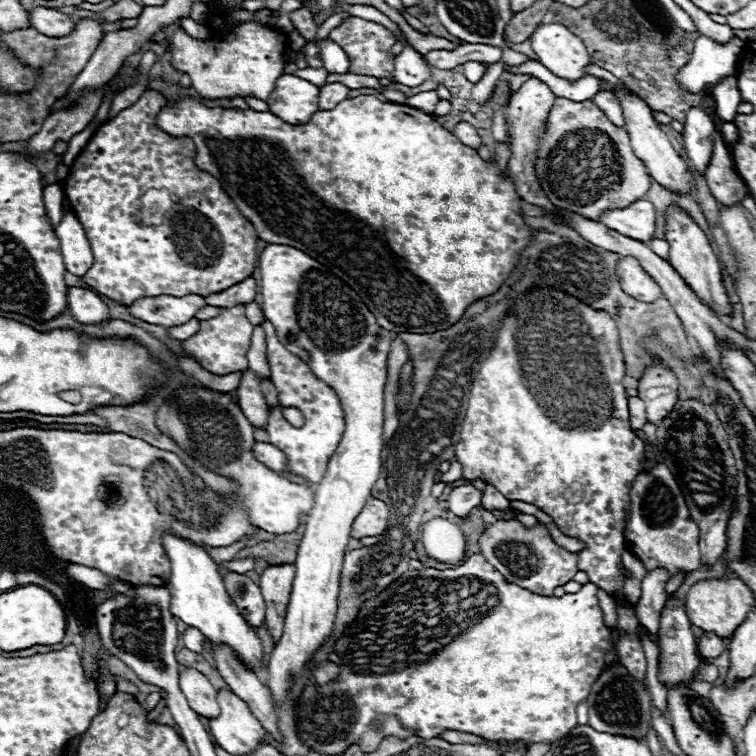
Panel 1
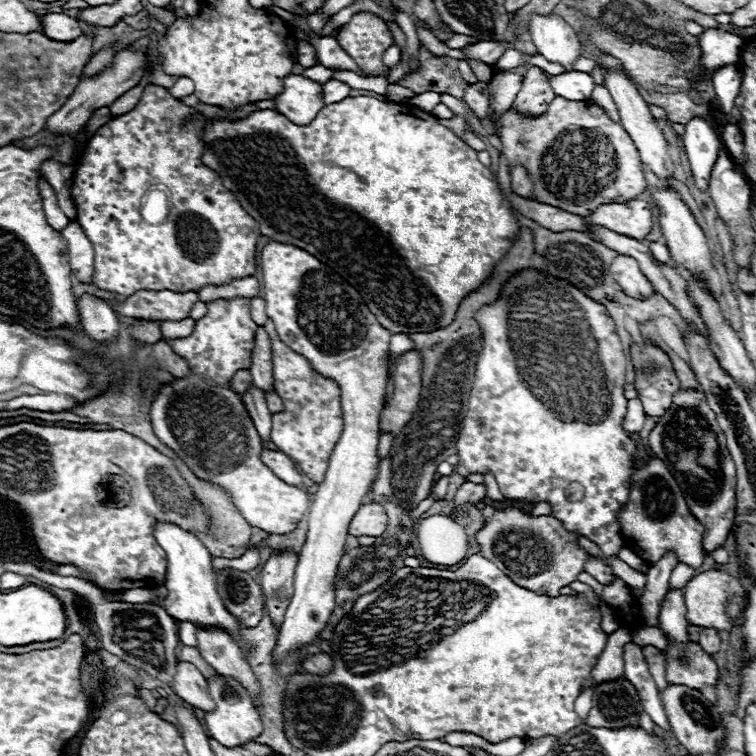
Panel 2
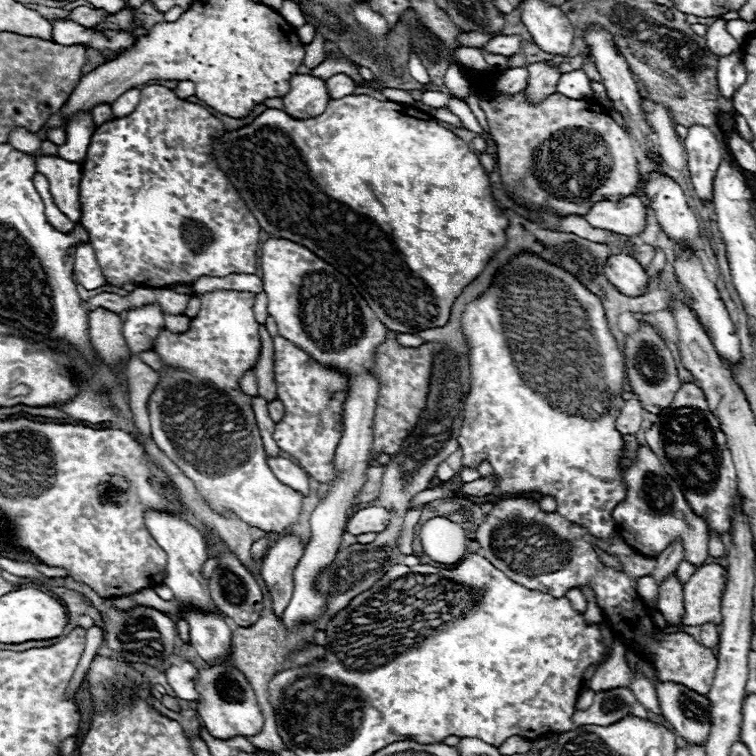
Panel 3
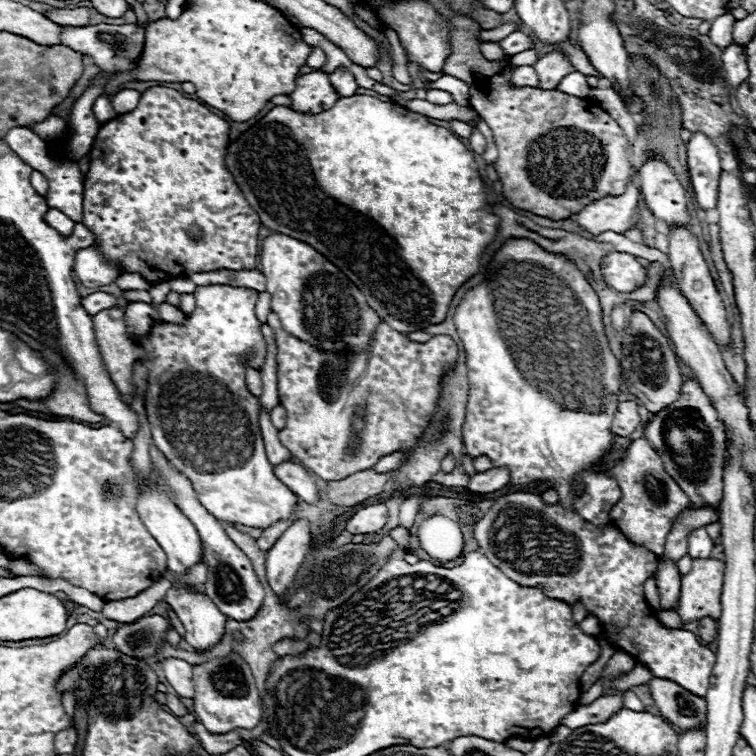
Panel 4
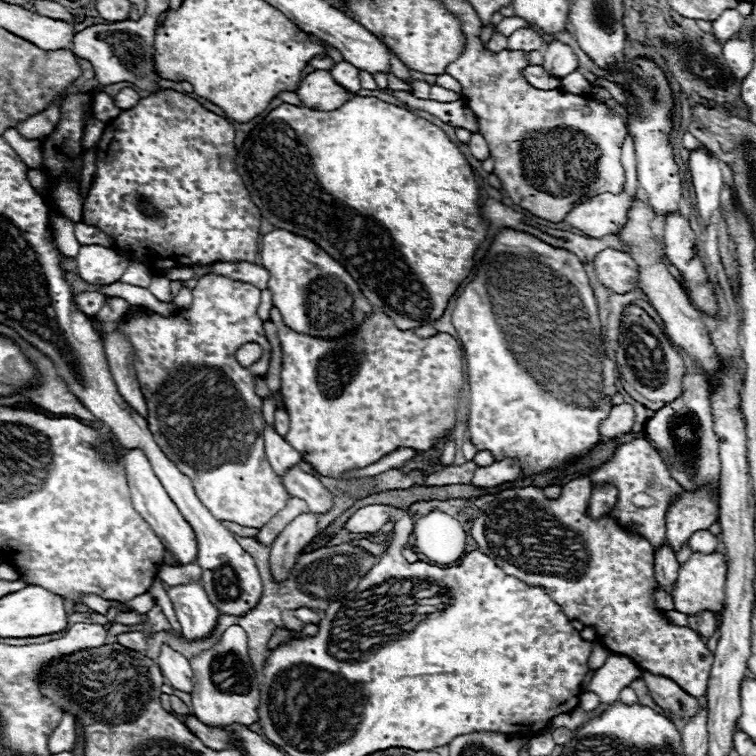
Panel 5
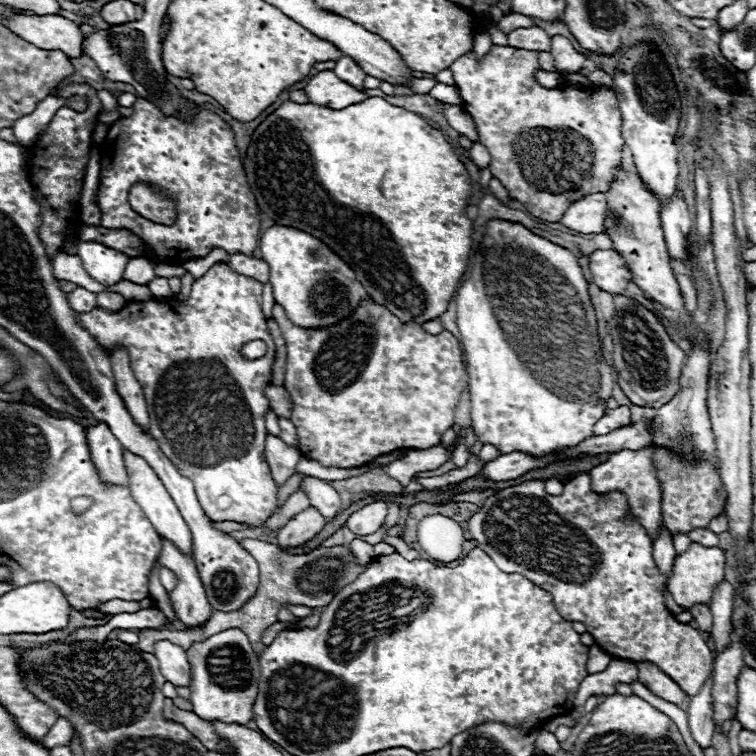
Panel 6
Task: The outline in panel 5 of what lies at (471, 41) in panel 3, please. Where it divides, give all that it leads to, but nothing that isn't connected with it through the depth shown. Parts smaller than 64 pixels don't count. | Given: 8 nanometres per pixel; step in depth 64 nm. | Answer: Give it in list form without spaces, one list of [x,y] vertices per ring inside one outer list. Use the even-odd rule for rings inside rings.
[[[512,16],[512,18],[502,18],[502,22],[496,26],[496,32],[500,32],[502,36],[510,36],[514,30],[518,28],[526,28],[528,22],[518,18],[518,16]]]

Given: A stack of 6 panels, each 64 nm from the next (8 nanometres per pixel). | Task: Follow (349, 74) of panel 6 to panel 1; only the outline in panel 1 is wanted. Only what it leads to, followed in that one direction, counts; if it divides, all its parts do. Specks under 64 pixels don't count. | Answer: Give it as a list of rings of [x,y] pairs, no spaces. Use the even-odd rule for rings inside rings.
[[[324,84],[320,86],[318,92],[318,110],[330,110],[330,106],[336,106],[338,102],[342,102],[342,98],[348,98],[350,88],[346,88],[344,84]]]

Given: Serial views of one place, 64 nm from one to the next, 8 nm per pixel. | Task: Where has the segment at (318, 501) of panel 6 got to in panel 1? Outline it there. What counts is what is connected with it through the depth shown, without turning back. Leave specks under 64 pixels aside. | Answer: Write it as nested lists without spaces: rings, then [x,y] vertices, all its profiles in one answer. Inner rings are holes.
[[[256,440],[252,446],[252,454],[254,454],[254,458],[258,458],[258,462],[268,466],[270,470],[284,474],[284,476],[290,476],[290,472],[286,470],[286,456],[276,446]]]

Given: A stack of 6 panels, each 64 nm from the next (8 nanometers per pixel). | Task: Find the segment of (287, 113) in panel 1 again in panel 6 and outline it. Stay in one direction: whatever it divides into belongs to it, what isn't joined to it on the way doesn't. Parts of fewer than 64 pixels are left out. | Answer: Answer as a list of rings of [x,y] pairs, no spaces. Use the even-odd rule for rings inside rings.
[[[322,70],[314,74],[302,90],[306,92],[308,102],[314,102],[318,106],[330,106],[334,110],[340,110],[342,106],[354,102],[362,102],[366,98],[362,90],[356,90],[350,84],[342,82],[332,70]]]

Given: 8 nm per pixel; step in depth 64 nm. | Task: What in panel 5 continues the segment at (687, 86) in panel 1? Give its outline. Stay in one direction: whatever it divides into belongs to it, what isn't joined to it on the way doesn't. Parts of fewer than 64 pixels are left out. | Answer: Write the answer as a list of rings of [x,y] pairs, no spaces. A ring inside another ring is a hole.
[[[728,8],[728,10],[724,10],[724,12],[720,14],[720,18],[716,18],[716,20],[712,22],[712,34],[714,34],[714,36],[718,38],[718,42],[722,44],[722,42],[726,42],[726,38],[732,38],[732,36],[738,32],[742,20],[744,20],[744,18],[736,12],[736,8]]]

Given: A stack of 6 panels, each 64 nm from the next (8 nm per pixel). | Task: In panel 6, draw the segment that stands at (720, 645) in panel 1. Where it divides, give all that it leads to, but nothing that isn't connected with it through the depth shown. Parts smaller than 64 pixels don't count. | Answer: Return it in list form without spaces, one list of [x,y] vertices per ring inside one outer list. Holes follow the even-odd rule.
[[[696,604],[690,610],[690,614],[694,616],[694,620],[698,624],[698,630],[702,630],[702,632],[710,632],[712,630],[712,612],[710,612],[710,608],[706,604]]]

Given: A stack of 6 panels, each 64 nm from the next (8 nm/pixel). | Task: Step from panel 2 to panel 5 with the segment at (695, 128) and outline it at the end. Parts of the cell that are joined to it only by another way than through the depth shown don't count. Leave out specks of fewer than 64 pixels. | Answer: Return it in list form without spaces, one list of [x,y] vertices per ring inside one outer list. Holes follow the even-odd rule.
[[[690,150],[688,168],[696,192],[696,210],[704,220],[708,220],[712,210],[718,208],[718,198],[722,190],[720,166],[716,158],[712,158],[706,150]]]

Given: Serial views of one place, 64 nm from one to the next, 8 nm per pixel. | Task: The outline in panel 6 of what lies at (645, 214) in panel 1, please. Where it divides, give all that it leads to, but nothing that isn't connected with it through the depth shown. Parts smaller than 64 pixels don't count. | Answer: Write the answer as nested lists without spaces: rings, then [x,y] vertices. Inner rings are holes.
[[[598,192],[574,202],[564,212],[560,222],[582,234],[602,234],[606,232],[608,214],[610,214],[610,206],[606,202],[606,194]]]

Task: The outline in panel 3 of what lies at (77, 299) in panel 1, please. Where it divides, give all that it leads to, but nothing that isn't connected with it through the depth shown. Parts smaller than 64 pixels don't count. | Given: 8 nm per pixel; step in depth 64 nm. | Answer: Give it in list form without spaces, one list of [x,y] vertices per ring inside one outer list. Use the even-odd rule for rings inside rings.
[[[106,308],[88,310],[88,330],[92,346],[108,364],[118,364],[120,360],[128,358],[120,314]]]

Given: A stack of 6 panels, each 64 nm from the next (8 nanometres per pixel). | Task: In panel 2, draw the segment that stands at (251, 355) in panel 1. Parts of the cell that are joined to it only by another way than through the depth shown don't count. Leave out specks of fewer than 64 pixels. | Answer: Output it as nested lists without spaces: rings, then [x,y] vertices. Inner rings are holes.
[[[262,326],[256,330],[256,340],[254,340],[254,354],[252,354],[252,366],[250,374],[254,384],[260,390],[270,390],[274,386],[272,378],[272,352],[270,352],[270,338]]]

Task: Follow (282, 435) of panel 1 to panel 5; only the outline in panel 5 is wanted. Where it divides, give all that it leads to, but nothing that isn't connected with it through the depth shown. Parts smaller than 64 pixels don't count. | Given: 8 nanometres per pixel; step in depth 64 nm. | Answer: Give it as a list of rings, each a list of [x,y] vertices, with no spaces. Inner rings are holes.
[[[276,308],[270,320],[278,328],[282,346],[280,396],[290,418],[286,442],[302,454],[318,474],[326,478],[340,478],[344,472],[358,470],[378,462],[396,448],[426,450],[442,432],[454,426],[456,396],[462,388],[462,348],[450,334],[436,334],[432,338],[418,338],[414,330],[398,330],[394,322],[374,312],[368,322],[346,340],[320,340],[290,330]]]

